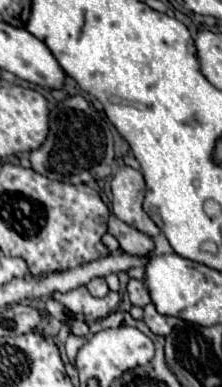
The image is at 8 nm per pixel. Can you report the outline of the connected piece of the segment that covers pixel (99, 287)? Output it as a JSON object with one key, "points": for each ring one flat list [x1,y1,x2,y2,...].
{"points":[[95,278,95,280,91,280,91,282,87,284,87,288,89,288,89,292,91,292,93,296,97,296,97,298,101,298,101,296,105,296,105,294,109,292,105,278]]}

